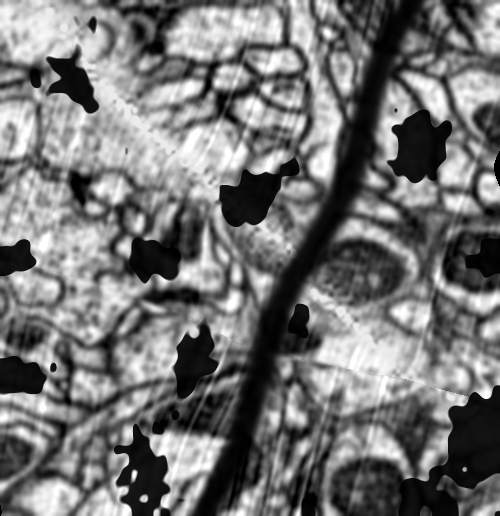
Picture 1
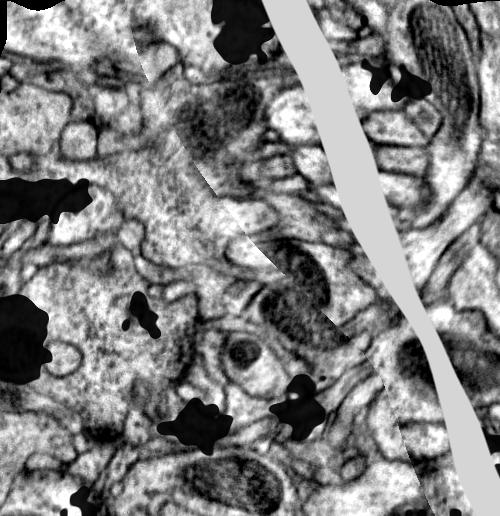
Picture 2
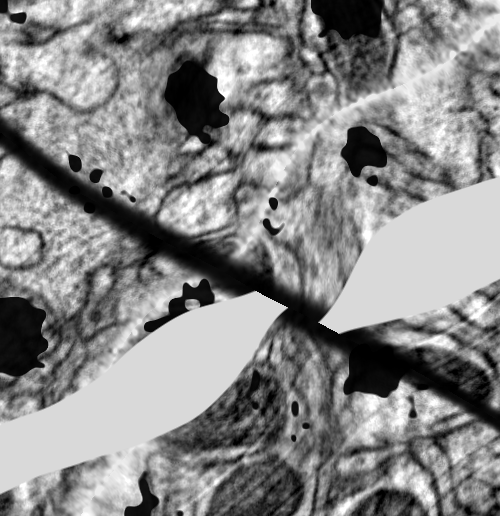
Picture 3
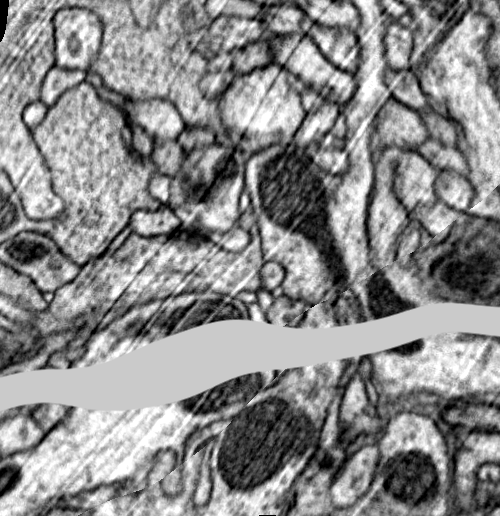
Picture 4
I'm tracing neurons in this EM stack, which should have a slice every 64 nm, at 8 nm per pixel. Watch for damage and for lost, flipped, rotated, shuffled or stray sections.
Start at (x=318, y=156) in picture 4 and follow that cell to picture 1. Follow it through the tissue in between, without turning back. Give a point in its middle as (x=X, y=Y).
(x=301, y=191)

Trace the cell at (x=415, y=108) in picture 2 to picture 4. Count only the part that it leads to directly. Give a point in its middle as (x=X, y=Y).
(x=398, y=41)

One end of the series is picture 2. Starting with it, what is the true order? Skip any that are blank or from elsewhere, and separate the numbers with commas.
2, 3, 1, 4

